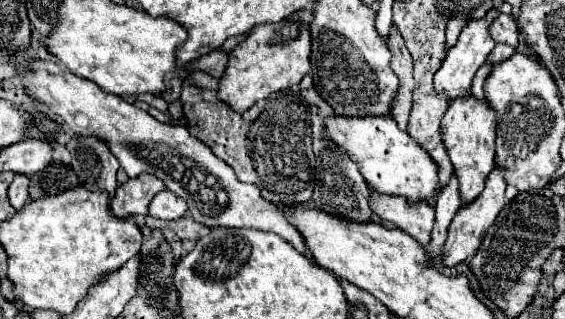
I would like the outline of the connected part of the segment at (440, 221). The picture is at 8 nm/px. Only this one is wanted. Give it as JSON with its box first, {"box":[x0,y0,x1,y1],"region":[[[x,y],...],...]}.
{"box":[428,174,460,258],"region":[[[452,174],[450,182],[444,186],[444,190],[436,198],[436,224],[432,230],[432,240],[430,240],[430,250],[428,250],[430,258],[434,258],[442,250],[446,242],[446,230],[458,208],[460,208],[460,192],[458,192],[456,174]]]}

